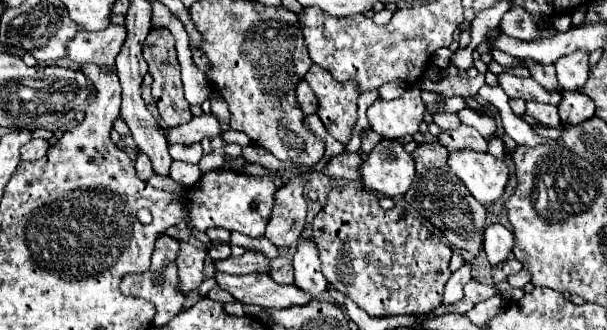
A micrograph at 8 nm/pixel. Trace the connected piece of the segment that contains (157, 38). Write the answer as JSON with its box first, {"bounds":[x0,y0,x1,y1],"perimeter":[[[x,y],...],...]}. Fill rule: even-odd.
{"bounds":[144,28,192,128],"perimeter":[[[152,28],[148,38],[144,40],[144,60],[148,62],[148,70],[154,78],[152,82],[152,96],[156,100],[158,112],[164,120],[166,128],[180,126],[188,120],[192,120],[190,104],[182,100],[182,82],[180,82],[180,62],[176,58],[176,48],[174,48],[174,36],[168,28]]]}

